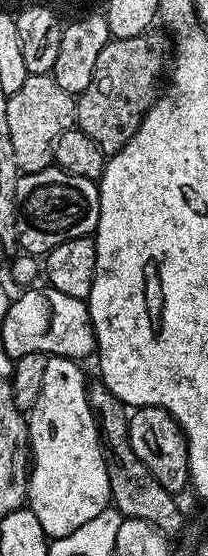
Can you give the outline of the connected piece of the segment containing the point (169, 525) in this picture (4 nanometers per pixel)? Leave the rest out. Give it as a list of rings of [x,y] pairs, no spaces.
[[[101,382],[91,383],[87,387],[86,393],[94,420],[98,423],[98,434],[102,442],[102,453],[108,470],[108,486],[110,487],[113,507],[117,508],[123,517],[148,522],[156,530],[160,530],[163,536],[174,538],[174,535],[182,528],[182,512],[178,509],[177,502],[174,501],[177,500],[175,493],[164,490],[164,486],[160,486],[160,482],[156,482],[156,478],[152,478],[148,466],[144,466],[144,462],[140,462],[140,458],[136,458],[136,450],[132,450],[130,445],[130,416],[127,405],[122,404],[120,398],[116,398],[116,394],[112,394],[112,390],[108,390],[108,386]]]

